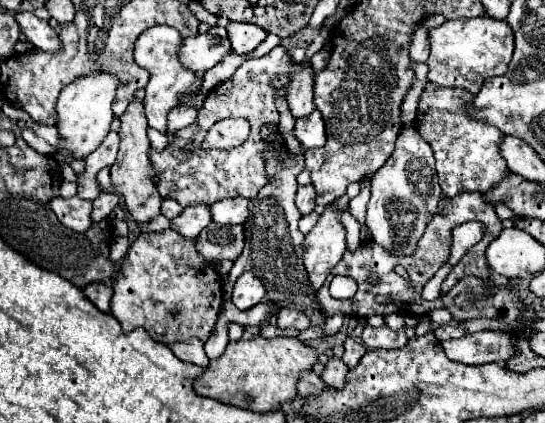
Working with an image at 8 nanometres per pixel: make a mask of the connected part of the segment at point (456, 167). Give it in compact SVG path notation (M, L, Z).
M426 84L420 96L416 126L434 150L438 180L446 196L456 196L462 192L486 192L508 172L506 160L498 150L504 134L494 126L470 120L466 112L470 100L474 100L474 96L462 88L436 88L434 84Z

